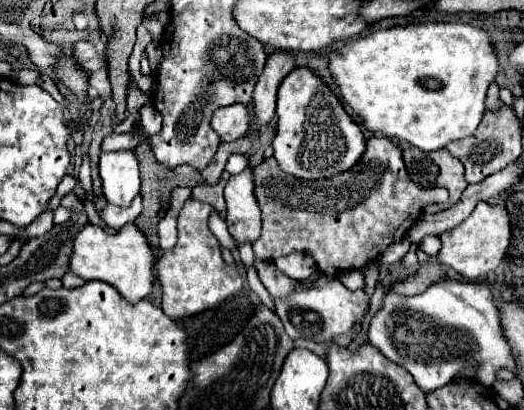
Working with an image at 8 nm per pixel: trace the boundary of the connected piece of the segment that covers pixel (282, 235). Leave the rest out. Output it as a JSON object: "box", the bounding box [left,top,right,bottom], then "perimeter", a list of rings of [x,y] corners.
{"box":[252,137,448,277],"perimeter":[[[386,137],[368,139],[368,149],[362,161],[354,169],[340,173],[332,179],[320,179],[320,181],[296,179],[284,173],[274,157],[268,157],[260,165],[256,165],[252,169],[252,175],[254,175],[254,195],[262,211],[262,235],[254,243],[254,255],[266,261],[274,261],[294,251],[310,253],[316,259],[318,269],[330,277],[342,275],[348,269],[360,269],[368,261],[374,261],[390,243],[400,241],[408,233],[408,229],[422,215],[424,205],[448,201],[448,191],[445,188],[424,189],[410,181],[400,149]]]}

